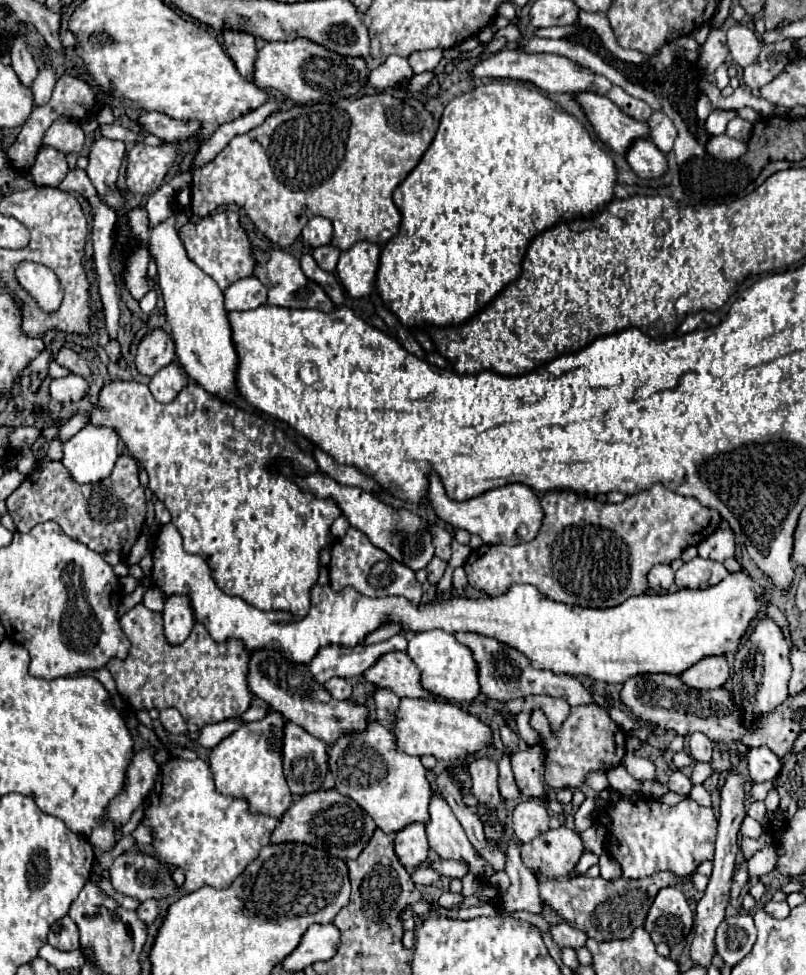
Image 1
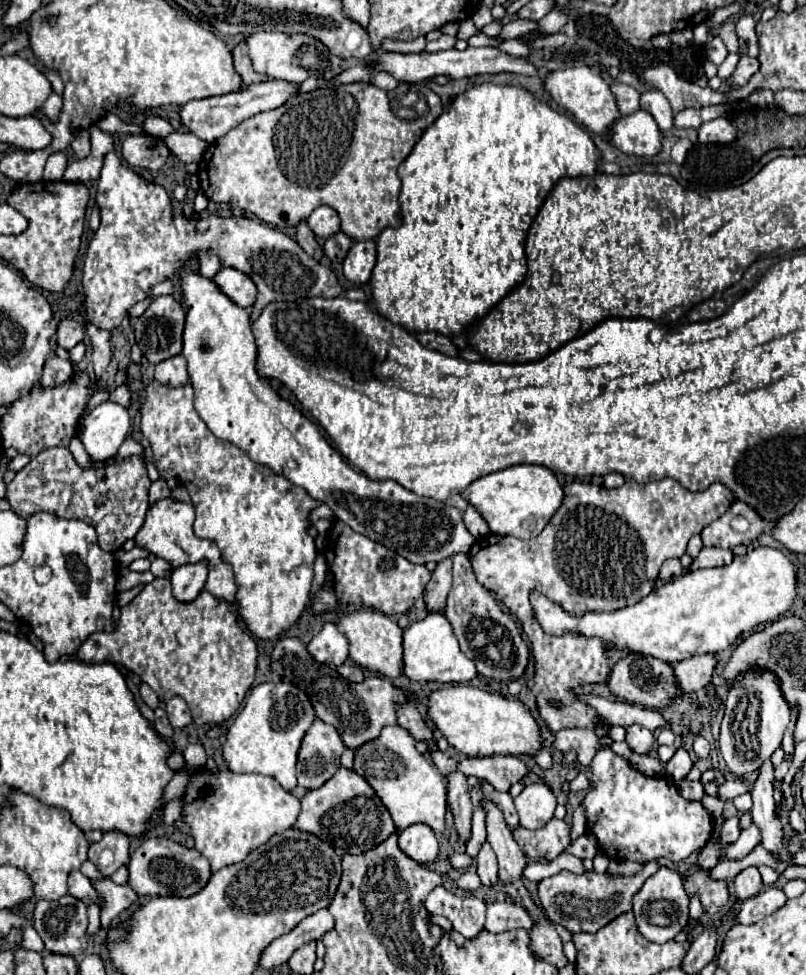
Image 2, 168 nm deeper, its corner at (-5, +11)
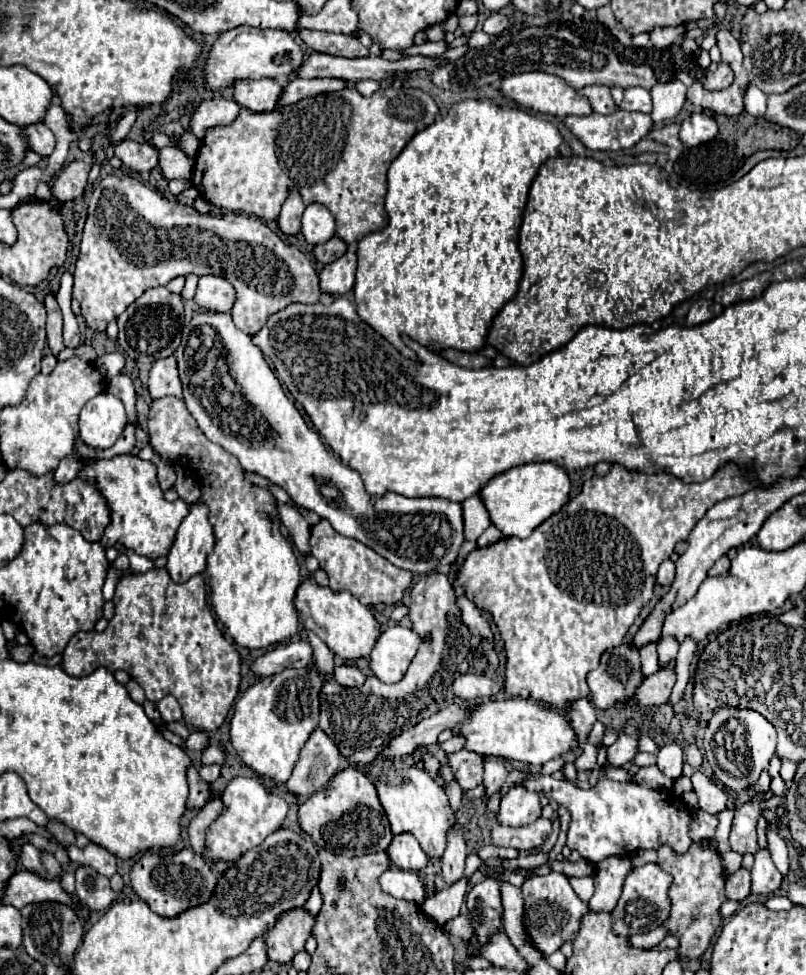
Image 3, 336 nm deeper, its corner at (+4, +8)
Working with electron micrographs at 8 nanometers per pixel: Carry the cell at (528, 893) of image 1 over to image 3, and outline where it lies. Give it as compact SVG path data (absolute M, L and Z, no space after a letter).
M462 748L454 754L446 754L446 758L448 758L448 766L452 768L454 780L462 786L462 790L470 790L482 784L484 756Z

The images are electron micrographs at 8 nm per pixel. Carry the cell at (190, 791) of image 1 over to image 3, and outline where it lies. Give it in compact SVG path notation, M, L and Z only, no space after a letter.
M234 778L226 786L222 800L226 804L226 812L216 822L210 824L206 834L208 858L224 858L224 860L240 858L244 852L262 844L266 836L276 832L282 826L282 820L288 812L288 804L280 796L270 794L264 788L264 784L256 778Z

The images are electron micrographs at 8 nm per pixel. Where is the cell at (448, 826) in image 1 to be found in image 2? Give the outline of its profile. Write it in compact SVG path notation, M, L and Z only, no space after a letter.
M483 843L477 853L477 869L481 871L479 877L483 885L491 887L497 883L497 857L487 843Z

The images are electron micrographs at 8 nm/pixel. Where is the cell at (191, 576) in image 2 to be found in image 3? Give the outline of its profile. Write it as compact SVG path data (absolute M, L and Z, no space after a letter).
M192 502L188 506L190 514L182 520L174 546L168 554L168 572L174 582L186 582L190 576L204 572L206 558L214 548L214 532L208 520L208 506L202 502Z

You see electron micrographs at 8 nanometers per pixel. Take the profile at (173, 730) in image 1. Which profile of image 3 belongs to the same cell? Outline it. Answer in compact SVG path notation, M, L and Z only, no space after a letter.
M166 696L158 702L158 710L162 714L164 722L174 722L174 720L182 720L182 710L178 706L178 700L174 696Z

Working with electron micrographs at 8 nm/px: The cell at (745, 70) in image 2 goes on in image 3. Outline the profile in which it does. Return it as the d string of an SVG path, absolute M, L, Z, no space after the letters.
M718 64L714 72L708 72L706 78L702 80L706 90L724 90L732 84L734 80L734 72L730 70L728 64Z

